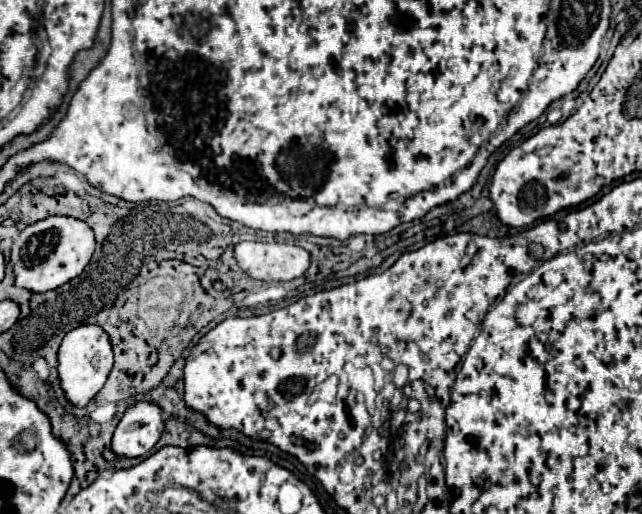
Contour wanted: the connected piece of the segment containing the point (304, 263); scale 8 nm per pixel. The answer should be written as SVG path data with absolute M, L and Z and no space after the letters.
M240 242L234 258L256 280L294 280L310 268L310 252L280 242Z

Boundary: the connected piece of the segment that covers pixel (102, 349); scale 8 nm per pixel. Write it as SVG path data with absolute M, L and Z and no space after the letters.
M82 324L64 336L58 350L58 374L62 390L66 392L66 398L74 406L80 408L86 406L102 390L112 366L114 366L114 352L110 346L110 336L100 326Z

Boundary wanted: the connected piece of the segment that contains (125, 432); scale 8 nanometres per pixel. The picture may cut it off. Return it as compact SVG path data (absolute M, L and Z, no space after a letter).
M136 402L130 406L120 418L114 438L112 450L118 456L144 456L162 436L164 432L164 412L154 402Z

